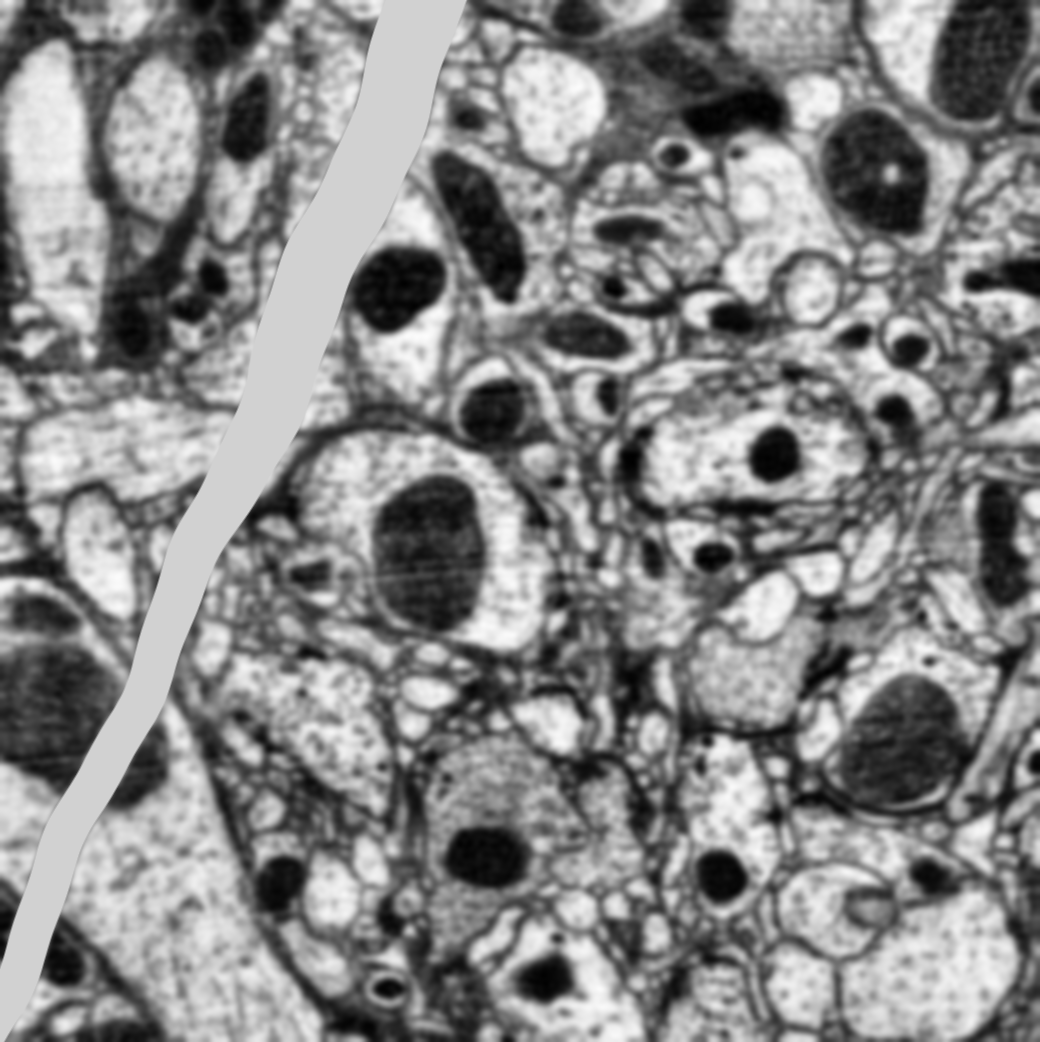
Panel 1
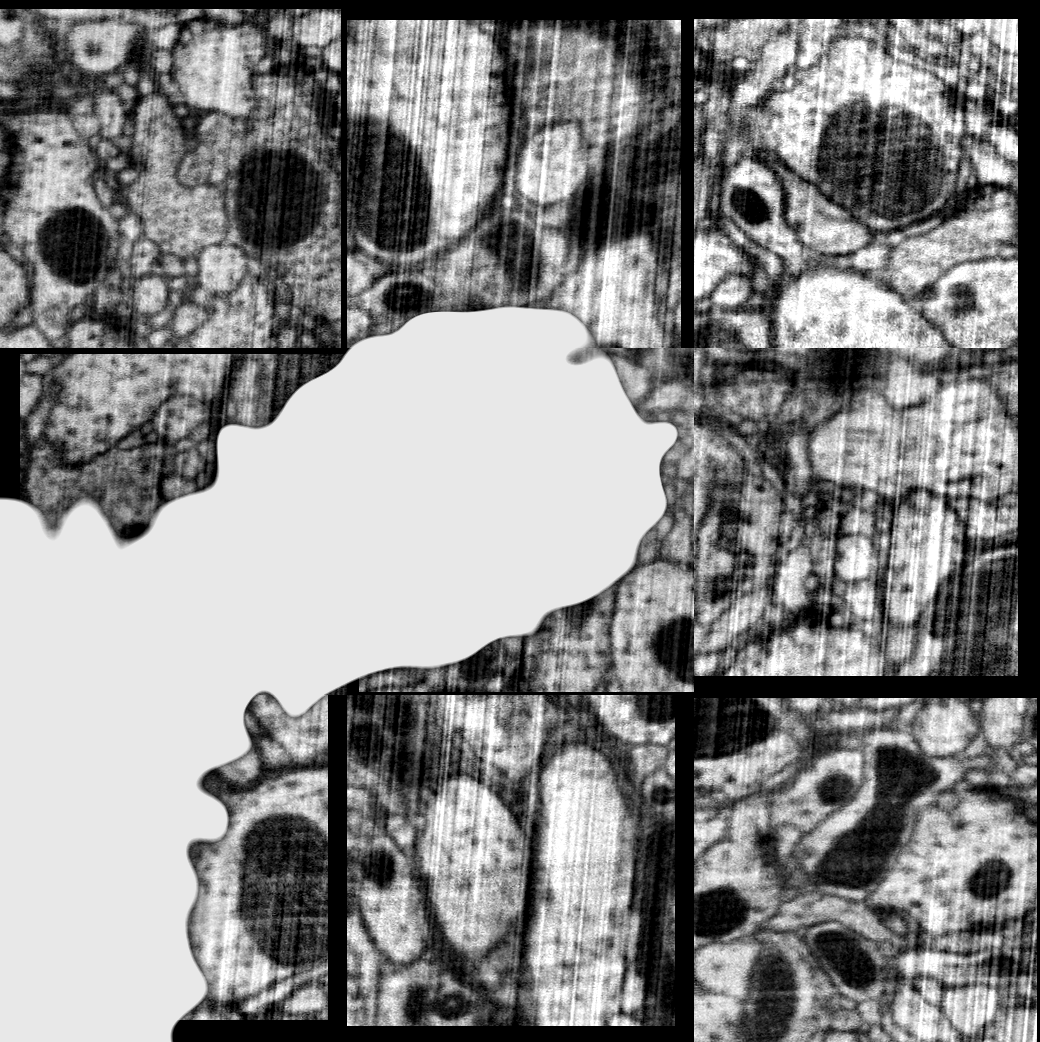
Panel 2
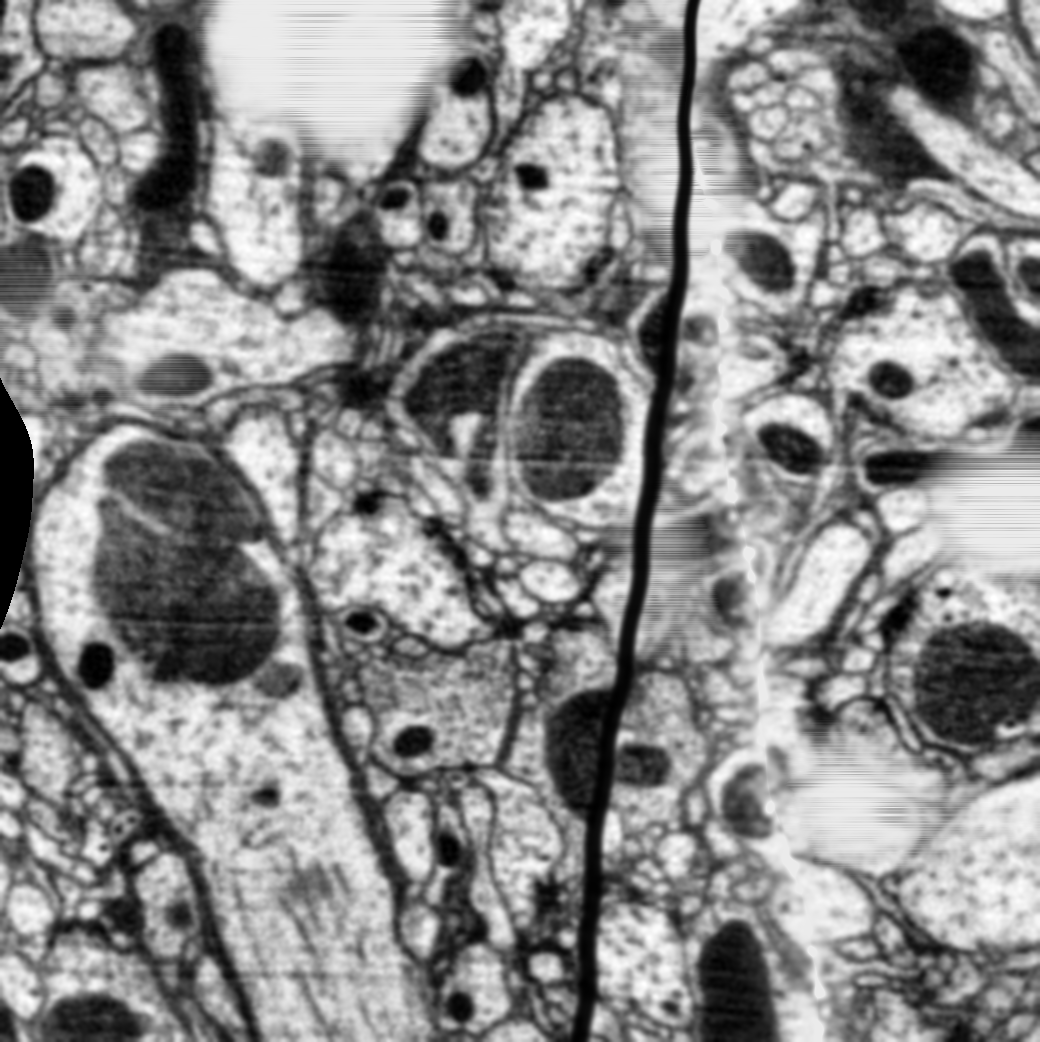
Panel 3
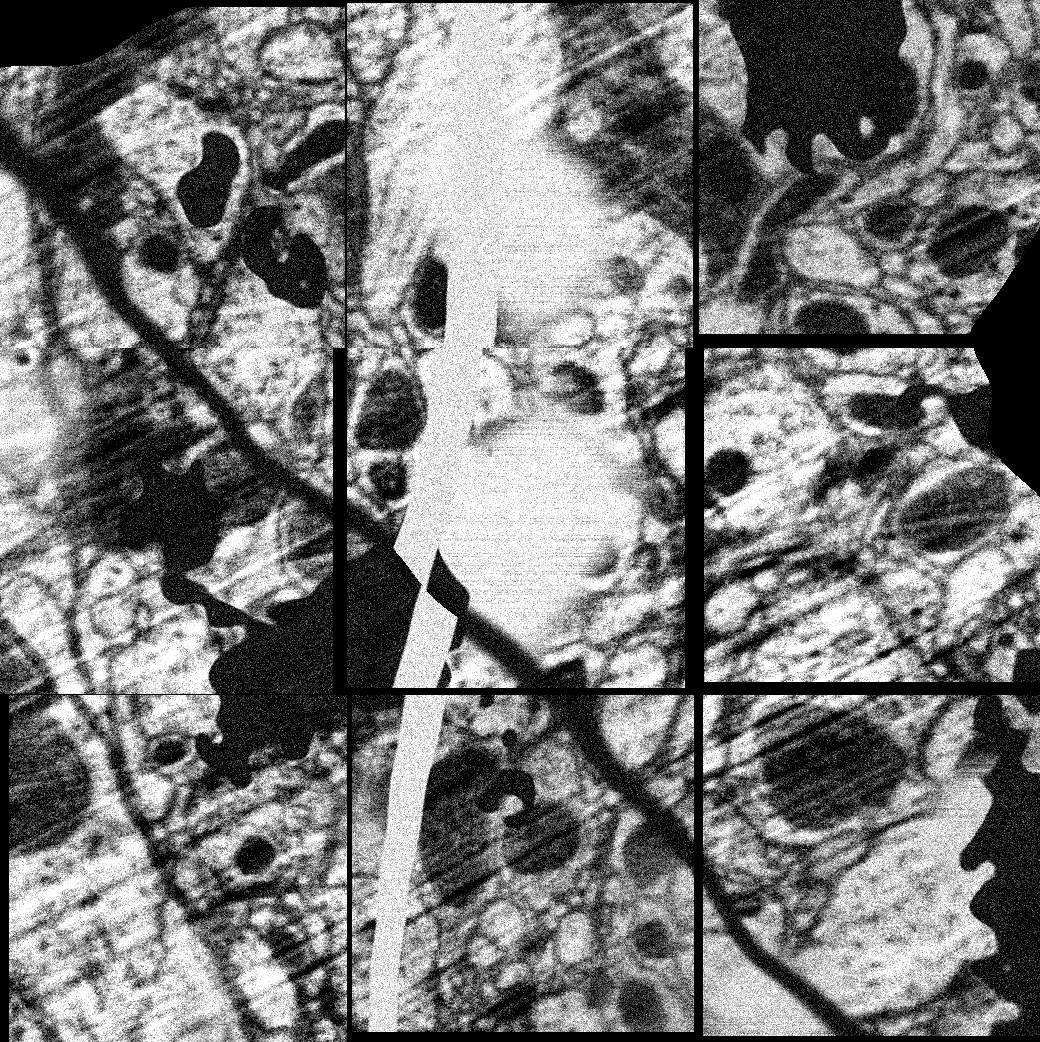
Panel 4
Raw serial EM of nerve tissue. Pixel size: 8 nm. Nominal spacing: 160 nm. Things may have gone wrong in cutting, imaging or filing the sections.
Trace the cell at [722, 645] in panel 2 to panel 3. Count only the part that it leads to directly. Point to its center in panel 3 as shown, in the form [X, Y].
[448, 499]

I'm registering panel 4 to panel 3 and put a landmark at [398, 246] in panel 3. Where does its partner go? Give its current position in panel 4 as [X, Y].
[150, 370]

